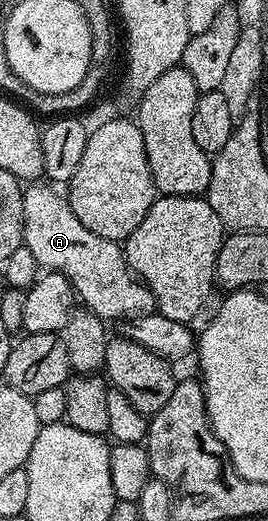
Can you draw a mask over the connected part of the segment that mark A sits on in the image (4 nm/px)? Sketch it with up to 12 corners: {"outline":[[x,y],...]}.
{"outline":[[50,184],[23,191],[23,244],[107,323],[156,312],[120,242]]}

